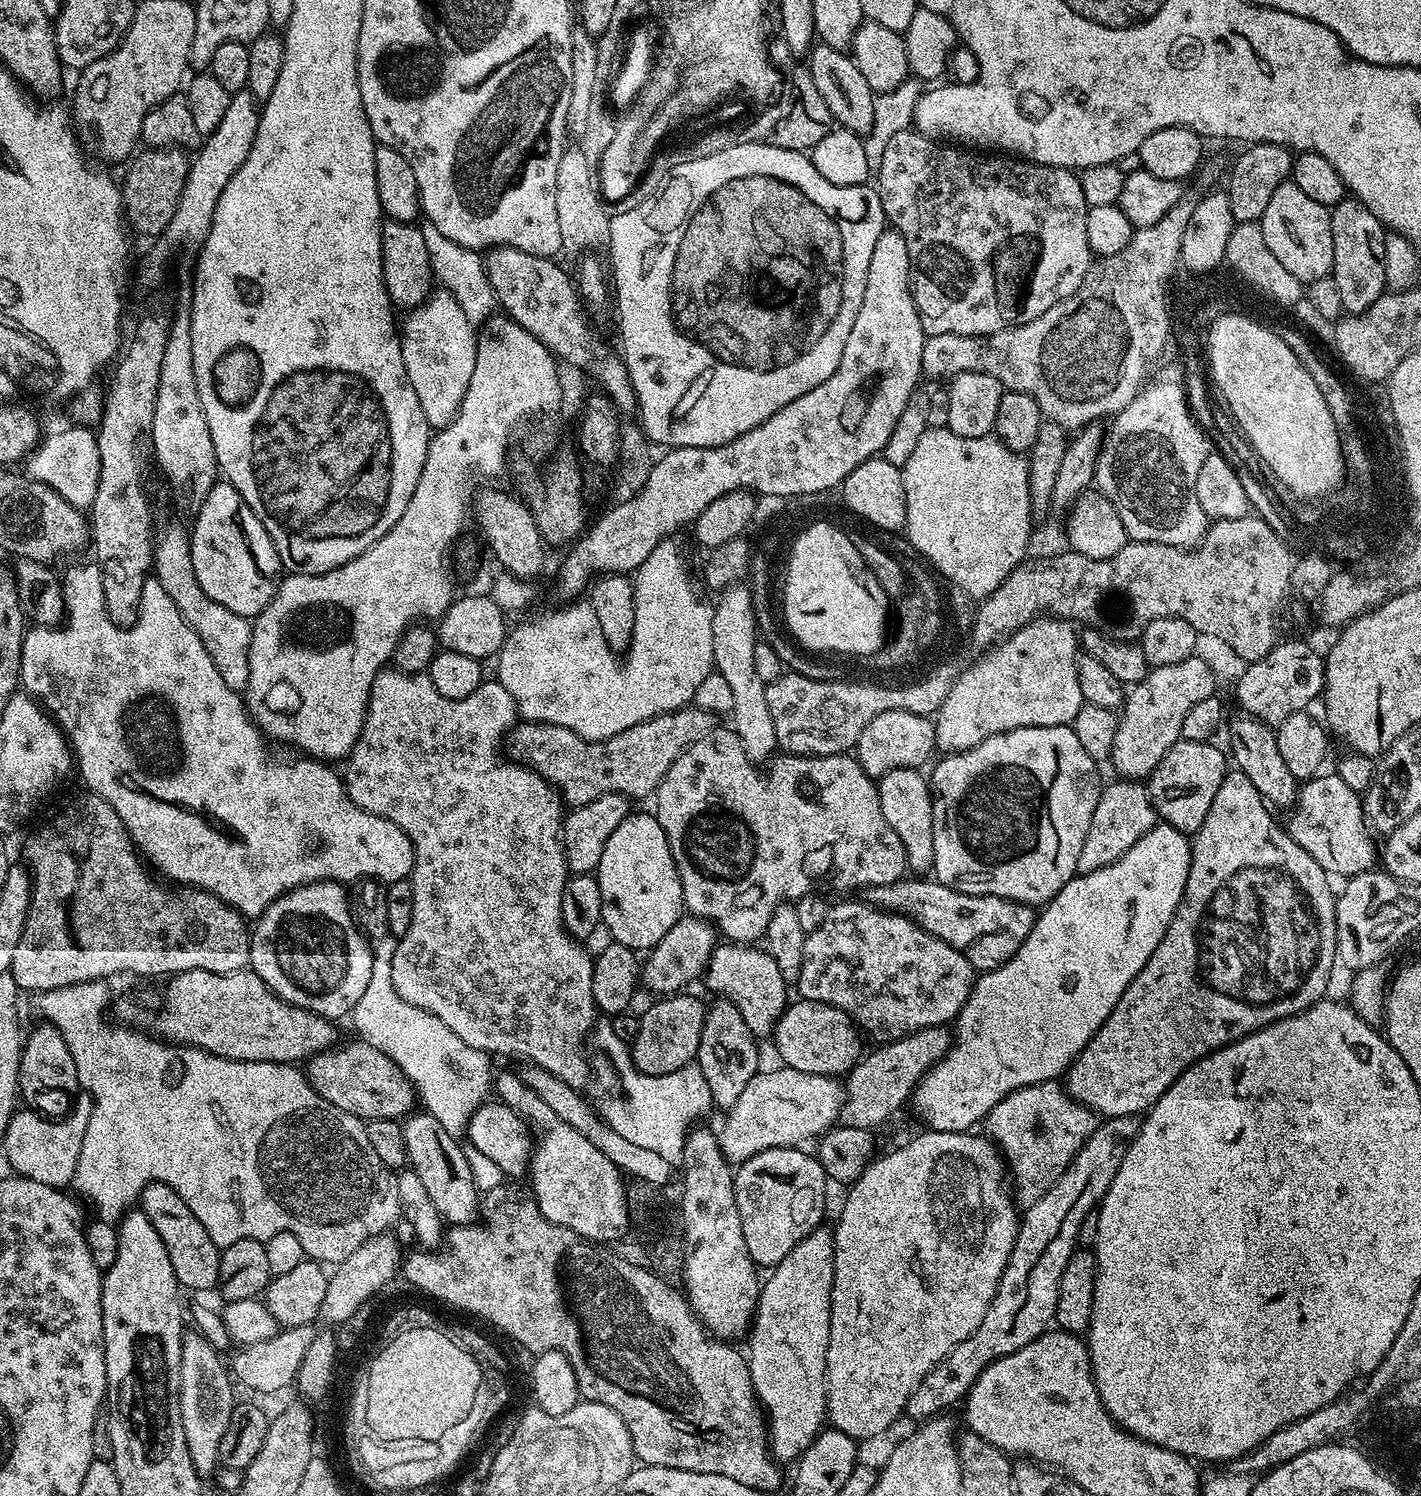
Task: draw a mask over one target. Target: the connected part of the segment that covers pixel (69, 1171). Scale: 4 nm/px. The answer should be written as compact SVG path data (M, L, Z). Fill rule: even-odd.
M84 1090L75 1097L76 1105L65 1120L47 1120L36 1112L17 1110L12 1113L2 1138L4 1156L13 1173L25 1176L34 1182L46 1182L46 1186L64 1188L71 1185L76 1178L78 1154L82 1154L82 1138L86 1126L90 1126L92 1113L92 1094Z

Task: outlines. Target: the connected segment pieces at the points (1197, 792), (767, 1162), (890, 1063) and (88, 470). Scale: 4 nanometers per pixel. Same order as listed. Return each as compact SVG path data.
M1178 739L1174 746L1170 746L1170 750L1166 750L1162 762L1158 762L1151 776L1147 777L1148 796L1152 799L1157 817L1163 823L1194 834L1202 822L1206 822L1210 802L1214 802L1214 794L1218 794L1218 786L1222 786L1222 778L1230 770L1226 756L1224 761L1223 754L1214 745L1207 740L1194 742Z
M800 1146L762 1150L762 1154L739 1164L732 1177L746 1250L761 1269L775 1268L806 1234L821 1227L830 1181L815 1155L804 1150Z
M947 1027L919 1028L903 1038L892 1038L881 1048L856 1061L847 1073L846 1095L840 1108L839 1123L845 1128L876 1130L883 1120L888 1120L900 1107L909 1103L916 1083L931 1070L933 1064L943 1060L952 1047L954 1036Z
M67 426L61 432L52 432L43 437L40 443L26 457L26 475L30 480L37 480L50 490L54 490L70 506L81 510L91 509L94 493L98 491L100 458L96 432L83 426Z

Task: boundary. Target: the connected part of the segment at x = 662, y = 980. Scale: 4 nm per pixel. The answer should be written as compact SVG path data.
M685 914L681 916L666 934L647 953L648 961L642 964L642 984L656 994L676 994L687 984L692 984L696 979L705 975L710 960L710 954L718 943L718 933L707 920L700 920L697 916Z

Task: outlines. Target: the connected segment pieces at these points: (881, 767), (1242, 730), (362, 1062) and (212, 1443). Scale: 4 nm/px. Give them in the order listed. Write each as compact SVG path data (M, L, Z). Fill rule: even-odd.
M886 710L886 714L878 714L878 718L862 730L862 738L858 738L854 755L868 776L879 778L895 768L923 769L923 764L928 759L931 761L932 752L936 751L936 725L929 717L906 710Z
M1239 714L1232 721L1229 719L1226 724L1226 732L1228 728L1228 740L1232 743L1231 759L1236 759L1235 767L1242 774L1246 774L1246 778L1250 778L1250 786L1254 786L1254 790L1258 790L1258 794L1273 809L1285 808L1291 809L1296 802L1296 795L1300 793L1300 784L1294 774L1290 774L1290 769L1286 767L1286 762L1282 759L1282 753L1278 750L1278 742L1276 741L1276 733L1273 725L1264 724L1257 716L1249 716L1247 714Z
M359 1038L343 1044L327 1048L307 1061L306 1075L317 1096L326 1098L338 1110L346 1110L346 1114L354 1114L360 1122L400 1120L417 1107L416 1089L386 1054Z
M198 1334L185 1335L180 1363L180 1417L182 1431L186 1433L186 1446L190 1450L190 1462L194 1462L194 1470L202 1478L211 1477L217 1471L222 1434L226 1434L232 1411L238 1403L238 1397L232 1393L234 1380L229 1365L220 1360L223 1360L221 1353L210 1346L206 1338Z

